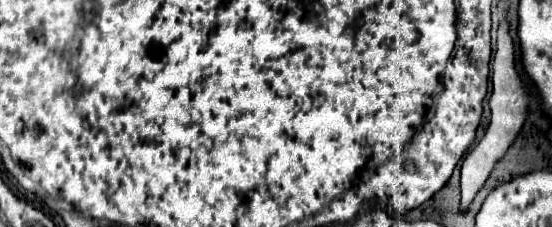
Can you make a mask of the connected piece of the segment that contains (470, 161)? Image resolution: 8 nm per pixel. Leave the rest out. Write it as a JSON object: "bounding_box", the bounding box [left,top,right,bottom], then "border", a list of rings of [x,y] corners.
{"bounding_box":[461,22,527,210],"border":[[[501,22],[499,34],[497,34],[497,52],[495,52],[495,60],[493,60],[493,92],[489,98],[489,108],[491,108],[491,122],[481,138],[479,144],[475,144],[463,160],[461,166],[461,208],[467,210],[467,206],[471,204],[473,196],[477,194],[477,190],[483,186],[483,182],[487,180],[487,176],[491,174],[495,162],[507,152],[507,148],[511,146],[511,142],[515,140],[515,136],[519,134],[525,116],[527,116],[527,90],[519,80],[519,74],[515,70],[515,62],[513,62],[513,42],[511,36],[507,34],[507,26],[505,22]]]}

